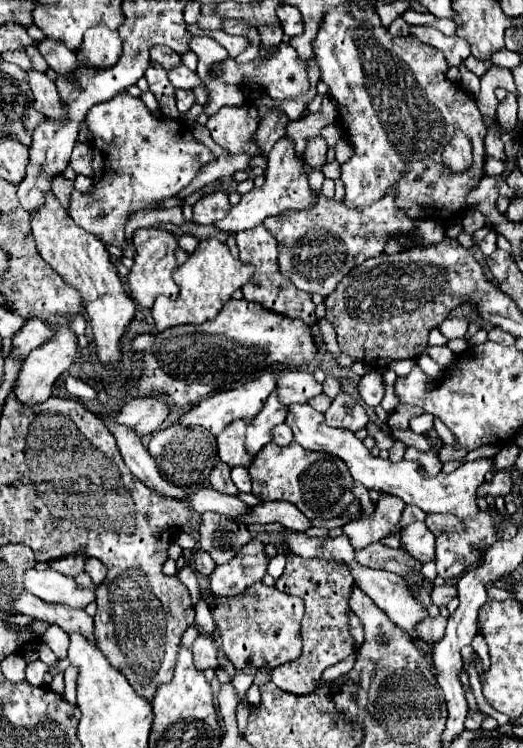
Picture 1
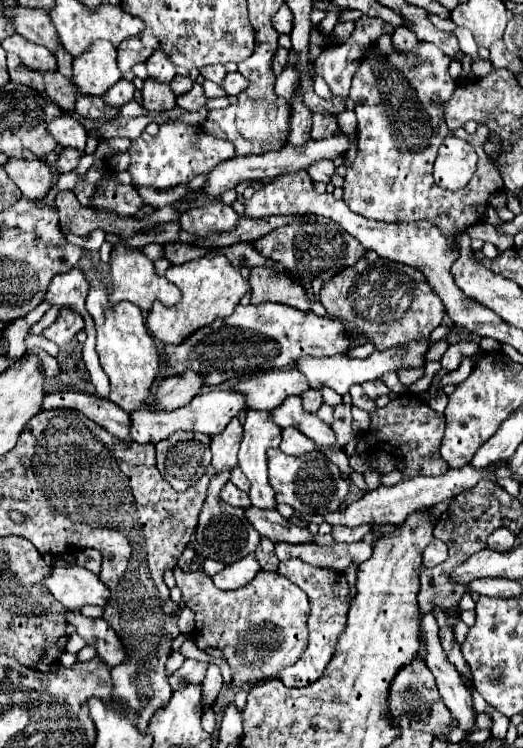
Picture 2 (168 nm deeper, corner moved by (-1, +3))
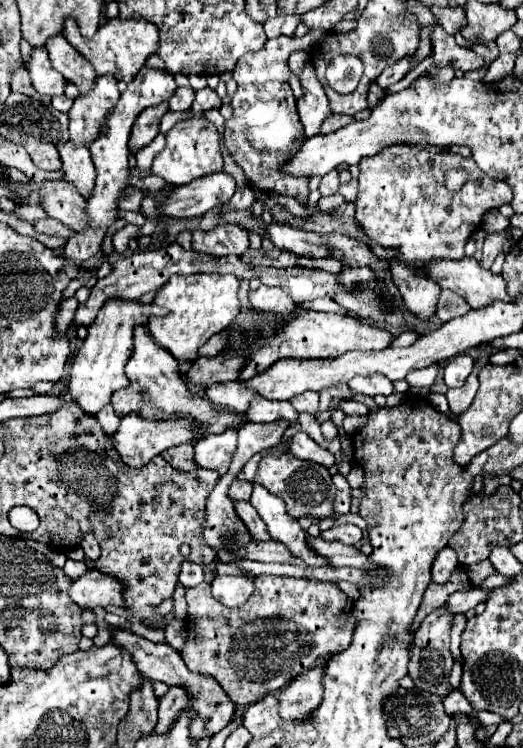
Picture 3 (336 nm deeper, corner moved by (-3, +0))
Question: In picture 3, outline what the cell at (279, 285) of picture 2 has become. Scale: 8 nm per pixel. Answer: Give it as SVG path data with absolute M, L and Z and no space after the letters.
M260 285L256 291L250 293L250 305L258 311L276 311L276 313L292 313L298 307L288 293L268 285Z

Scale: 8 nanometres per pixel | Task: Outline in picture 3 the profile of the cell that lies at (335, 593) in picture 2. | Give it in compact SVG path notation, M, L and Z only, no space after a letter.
M324 663L300 673L290 685L278 691L280 699L280 715L284 719L302 719L308 711L314 711L322 699L322 677L324 677Z

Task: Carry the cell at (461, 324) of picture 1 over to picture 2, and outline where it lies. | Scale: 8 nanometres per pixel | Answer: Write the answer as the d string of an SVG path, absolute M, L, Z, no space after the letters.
M442 338L442 342L438 342L434 348L430 348L430 350L428 350L426 360L428 360L428 362L440 362L442 354L446 352L446 348L448 348L448 340L446 340L446 338Z

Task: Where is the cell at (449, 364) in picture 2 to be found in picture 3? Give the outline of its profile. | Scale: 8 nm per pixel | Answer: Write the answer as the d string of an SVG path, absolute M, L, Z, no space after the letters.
M468 353L452 357L448 361L446 369L444 369L444 381L446 381L446 385L448 387L462 387L464 381L466 381L466 377L472 371L472 363L474 363L474 359Z

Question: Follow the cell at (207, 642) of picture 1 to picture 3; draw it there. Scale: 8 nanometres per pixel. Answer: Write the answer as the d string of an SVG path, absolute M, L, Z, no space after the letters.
M174 685L170 687L170 691L160 699L160 707L158 707L158 725L154 731L164 731L164 727L176 719L176 715L180 713L180 709L186 709L190 703L190 693L186 691L186 687Z

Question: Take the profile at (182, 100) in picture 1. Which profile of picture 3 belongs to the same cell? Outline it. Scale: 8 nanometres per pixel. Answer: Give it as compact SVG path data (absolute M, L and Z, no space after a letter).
M206 87L202 91L196 91L196 99L192 103L192 111L194 113L202 113L206 109L212 109L212 107L220 107L222 105L222 99L216 95L214 89Z

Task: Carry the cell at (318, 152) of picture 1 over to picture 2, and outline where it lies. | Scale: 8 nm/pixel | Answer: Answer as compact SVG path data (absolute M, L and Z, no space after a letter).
M320 160L320 162L316 162L314 166L310 166L308 174L310 174L310 178L312 178L314 182L324 182L324 184L328 184L330 178L334 176L334 164L332 164L332 160Z

